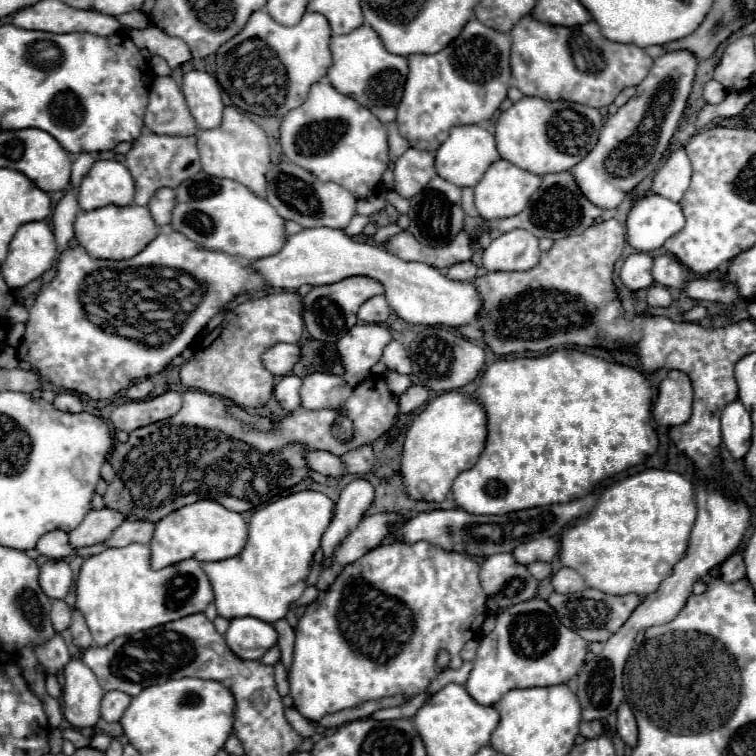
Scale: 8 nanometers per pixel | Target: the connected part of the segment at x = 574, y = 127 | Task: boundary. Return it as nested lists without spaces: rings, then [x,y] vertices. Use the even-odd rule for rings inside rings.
[[[522,97],[512,107],[502,111],[496,123],[496,147],[502,159],[526,169],[534,175],[558,173],[578,165],[596,145],[602,115],[594,107],[568,103],[568,101],[546,101],[538,97]]]

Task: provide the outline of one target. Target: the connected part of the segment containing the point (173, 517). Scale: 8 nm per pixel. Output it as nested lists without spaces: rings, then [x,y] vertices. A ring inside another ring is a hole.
[[[196,501],[192,505],[186,505],[170,515],[166,515],[162,521],[156,523],[152,541],[150,541],[150,567],[152,569],[164,569],[168,565],[174,565],[184,559],[196,559],[196,561],[222,561],[228,557],[234,557],[242,551],[248,537],[246,523],[240,513],[228,511],[216,501]]]

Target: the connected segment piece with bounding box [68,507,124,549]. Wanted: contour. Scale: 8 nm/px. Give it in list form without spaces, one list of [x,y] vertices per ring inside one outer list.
[[[92,509],[86,519],[68,533],[70,537],[70,545],[74,549],[78,547],[88,547],[88,545],[96,545],[102,543],[120,523],[124,521],[124,517],[118,511],[112,509]]]

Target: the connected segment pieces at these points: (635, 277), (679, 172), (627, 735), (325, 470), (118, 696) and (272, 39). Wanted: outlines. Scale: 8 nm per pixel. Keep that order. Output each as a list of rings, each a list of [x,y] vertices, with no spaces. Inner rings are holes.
[[[634,253],[630,255],[620,269],[620,279],[630,291],[640,291],[652,287],[652,265],[654,259],[648,253]]]
[[[678,149],[670,153],[666,163],[654,175],[652,191],[666,199],[680,201],[688,185],[690,185],[690,161],[686,151]]]
[[[622,703],[618,707],[618,723],[616,723],[618,735],[622,737],[622,741],[630,747],[638,745],[638,725],[634,721],[634,715],[630,711],[630,707],[626,703]]]
[[[318,449],[306,451],[304,459],[306,459],[306,465],[308,465],[310,471],[318,471],[326,477],[340,477],[340,475],[346,473],[342,461],[328,451],[318,451]]]
[[[108,691],[108,693],[104,693],[102,707],[100,707],[102,719],[108,721],[108,723],[120,721],[120,717],[126,711],[128,705],[130,705],[130,695],[126,695],[122,691]]]
[[[254,11],[246,27],[218,49],[216,77],[232,103],[242,111],[284,117],[290,109],[302,105],[308,89],[332,65],[328,41],[330,25],[320,13],[306,11],[298,25],[284,27],[266,11]]]

